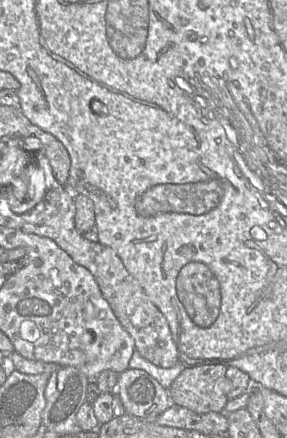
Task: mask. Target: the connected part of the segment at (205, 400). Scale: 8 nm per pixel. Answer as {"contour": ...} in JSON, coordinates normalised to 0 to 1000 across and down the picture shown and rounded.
{"contour":[[[770,829],[641,838],[585,888],[599,922],[693,945],[780,941],[798,913],[787,845]]]}

